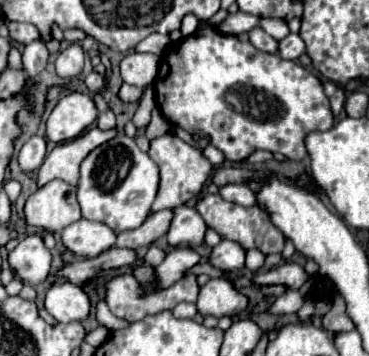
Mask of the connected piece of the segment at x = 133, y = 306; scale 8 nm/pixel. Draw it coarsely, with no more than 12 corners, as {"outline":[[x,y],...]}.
{"outline":[[132,275],[106,285],[110,311],[130,323],[180,301],[194,303],[196,275],[186,275],[164,291],[140,295]]}

